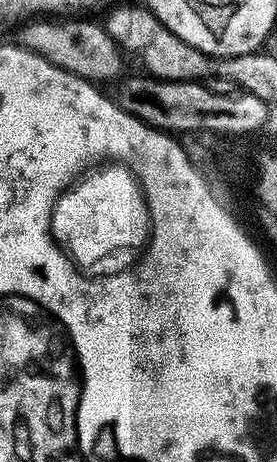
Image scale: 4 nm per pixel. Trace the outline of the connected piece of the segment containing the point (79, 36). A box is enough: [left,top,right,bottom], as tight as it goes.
[23,18,125,85]

